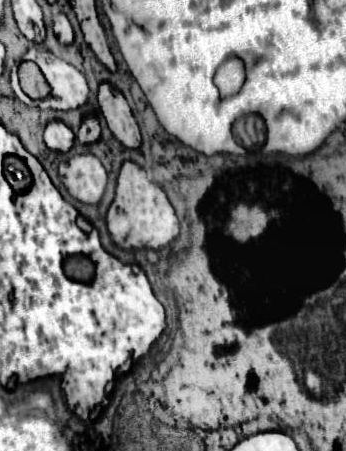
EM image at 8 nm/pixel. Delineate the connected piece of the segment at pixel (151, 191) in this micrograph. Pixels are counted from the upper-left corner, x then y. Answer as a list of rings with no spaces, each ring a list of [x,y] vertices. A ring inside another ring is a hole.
[[[125,161],[121,167],[117,195],[107,213],[107,231],[111,235],[111,241],[119,249],[127,249],[127,251],[131,249],[161,251],[165,245],[169,245],[179,237],[179,221],[165,191],[153,185],[137,163]]]

